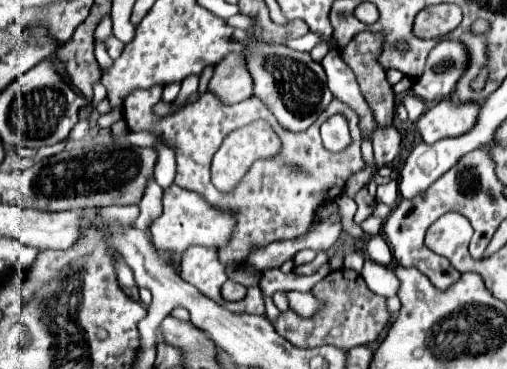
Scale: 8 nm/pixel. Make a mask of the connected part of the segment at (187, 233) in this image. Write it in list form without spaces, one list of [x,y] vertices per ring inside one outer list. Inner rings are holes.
[[[170,185],[164,191],[164,211],[162,215],[150,225],[152,241],[158,249],[172,251],[174,255],[182,255],[182,251],[190,245],[206,245],[206,247],[224,247],[226,241],[230,241],[232,225],[236,221],[230,213],[210,207],[200,195],[188,193],[186,189],[180,189],[178,185]]]

